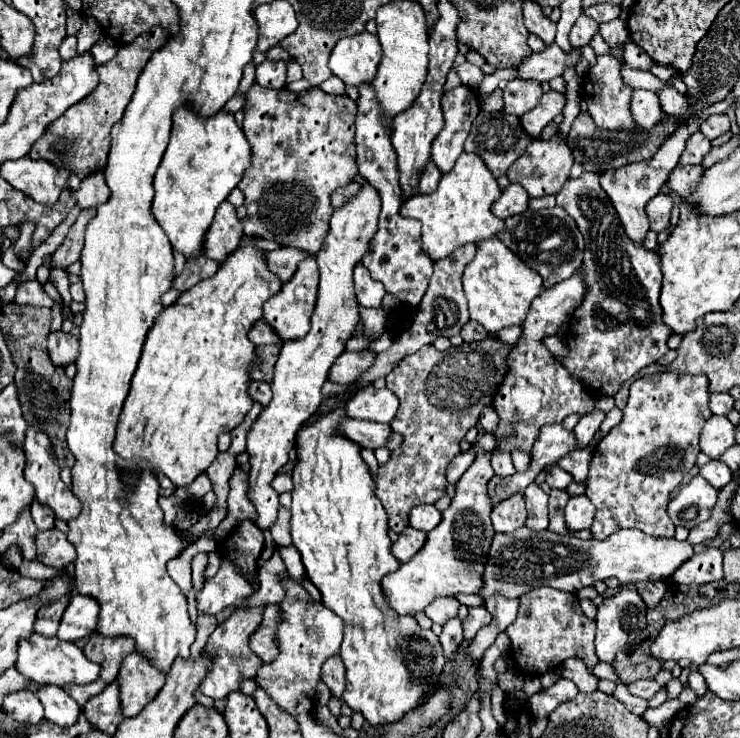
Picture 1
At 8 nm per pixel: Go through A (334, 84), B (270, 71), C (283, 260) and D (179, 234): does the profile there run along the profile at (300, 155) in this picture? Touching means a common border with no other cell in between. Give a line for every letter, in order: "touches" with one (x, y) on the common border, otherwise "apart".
A: touches (330, 93)
B: touches (269, 87)
C: touches (299, 248)
D: touches (250, 155)

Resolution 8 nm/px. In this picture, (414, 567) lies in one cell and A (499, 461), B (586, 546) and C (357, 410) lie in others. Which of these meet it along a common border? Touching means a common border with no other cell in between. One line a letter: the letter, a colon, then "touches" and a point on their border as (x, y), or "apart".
A: touches (491, 464)
B: touches (484, 563)
C: apart

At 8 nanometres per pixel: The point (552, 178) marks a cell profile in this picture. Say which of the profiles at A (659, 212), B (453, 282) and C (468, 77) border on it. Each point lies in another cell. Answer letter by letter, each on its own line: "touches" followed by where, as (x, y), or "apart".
A: apart
B: apart
C: apart

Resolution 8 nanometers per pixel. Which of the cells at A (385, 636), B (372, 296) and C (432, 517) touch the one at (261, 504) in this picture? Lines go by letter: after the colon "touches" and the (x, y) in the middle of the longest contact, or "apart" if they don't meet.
A: touches (301, 426)
B: touches (354, 285)
C: apart

